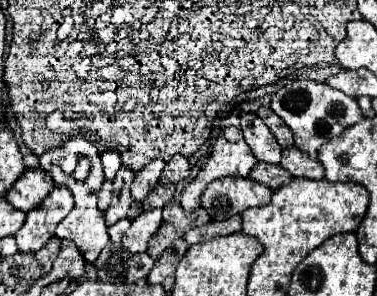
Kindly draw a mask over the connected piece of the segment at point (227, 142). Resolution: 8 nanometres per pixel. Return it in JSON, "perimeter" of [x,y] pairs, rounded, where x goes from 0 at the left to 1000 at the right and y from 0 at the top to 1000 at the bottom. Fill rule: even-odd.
{"perimeter":[[[605,392],[594,405],[584,405],[589,419],[573,426],[578,432],[578,459],[568,473],[568,493],[562,493],[562,520],[552,534],[552,547],[541,554],[541,568],[525,581],[525,595],[488,635],[483,662],[477,662],[477,689],[483,703],[493,703],[499,716],[525,703],[531,696],[531,662],[541,649],[541,635],[573,608],[573,601],[589,601],[589,595],[658,595],[658,581],[674,568],[674,554],[684,547],[674,534],[674,520],[663,514],[663,500],[653,500],[653,480],[647,480],[647,459],[642,459],[642,439],[637,439],[637,405],[631,392]]]}

